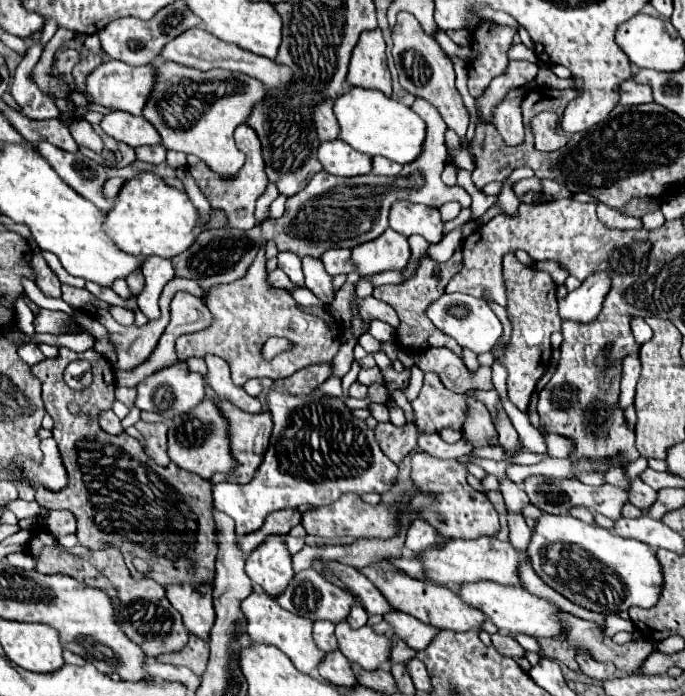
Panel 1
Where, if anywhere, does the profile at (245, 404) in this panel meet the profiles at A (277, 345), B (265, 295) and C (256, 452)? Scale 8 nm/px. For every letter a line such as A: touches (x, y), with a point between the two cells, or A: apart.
A: apart
B: touches (228, 367)
C: touches (235, 405)

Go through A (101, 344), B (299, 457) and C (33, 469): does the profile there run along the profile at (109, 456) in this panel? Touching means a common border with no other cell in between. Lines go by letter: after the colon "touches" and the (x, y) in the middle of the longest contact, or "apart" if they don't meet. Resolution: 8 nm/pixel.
A: touches (103, 356)
B: touches (212, 498)
C: touches (63, 466)

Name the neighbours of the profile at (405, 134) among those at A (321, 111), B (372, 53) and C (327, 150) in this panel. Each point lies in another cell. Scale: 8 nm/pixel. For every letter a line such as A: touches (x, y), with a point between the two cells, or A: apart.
A: touches (335, 118)
B: touches (369, 89)
C: touches (354, 148)

